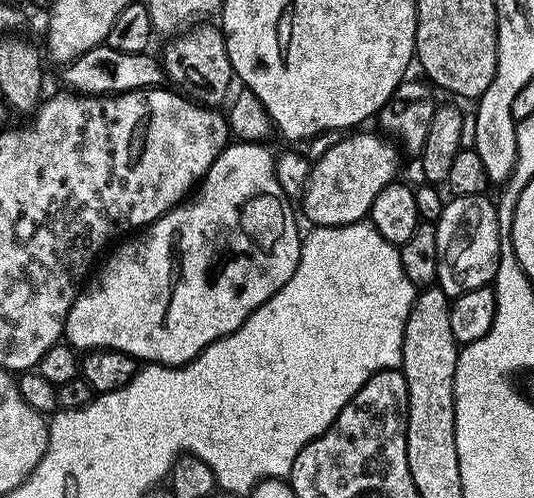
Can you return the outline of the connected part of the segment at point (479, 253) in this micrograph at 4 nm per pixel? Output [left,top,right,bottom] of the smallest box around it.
[435,196,502,298]

